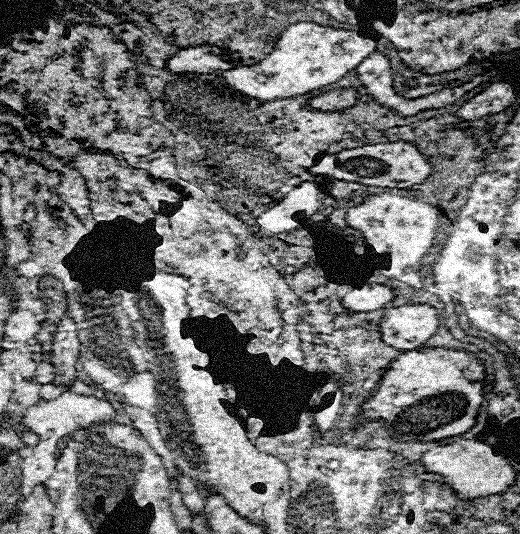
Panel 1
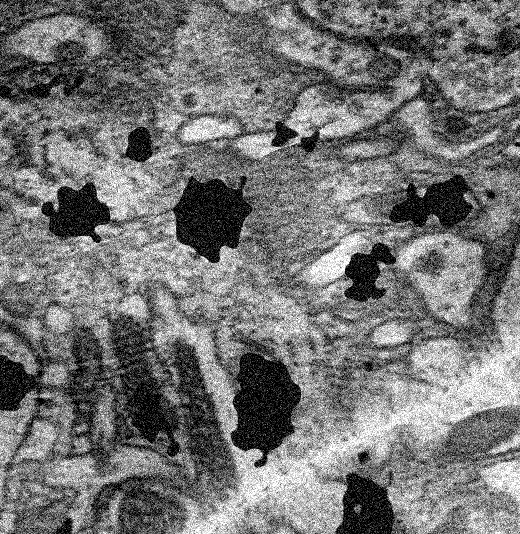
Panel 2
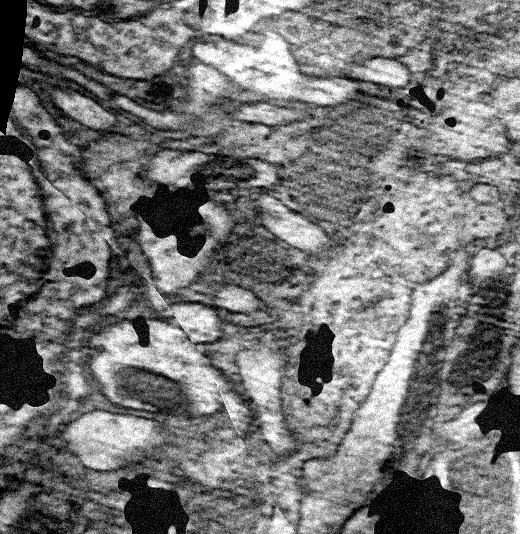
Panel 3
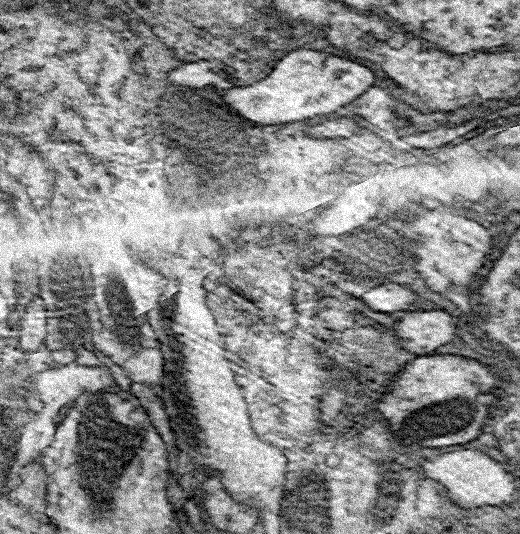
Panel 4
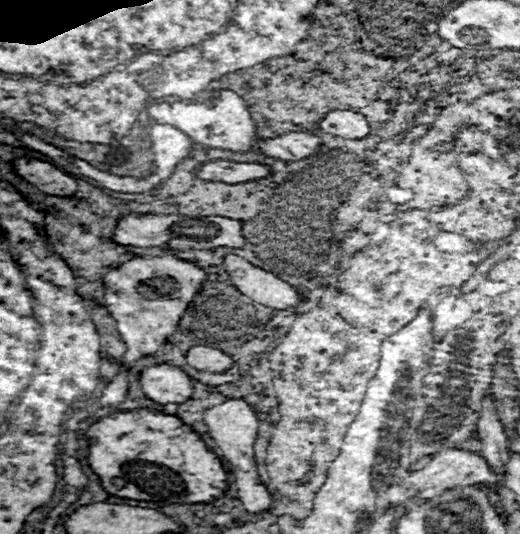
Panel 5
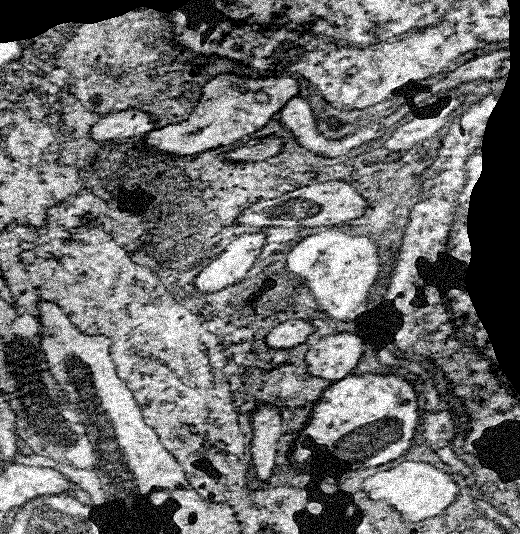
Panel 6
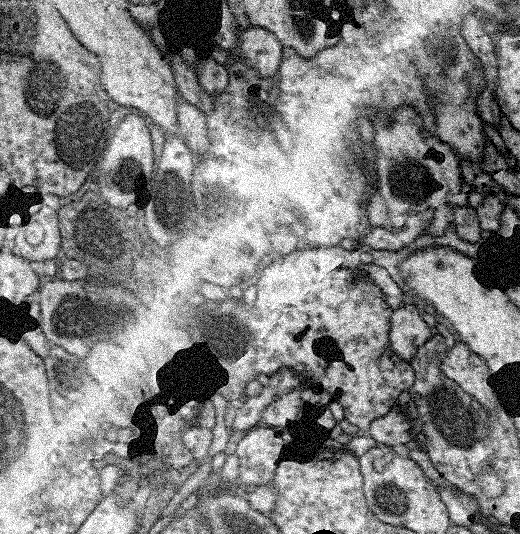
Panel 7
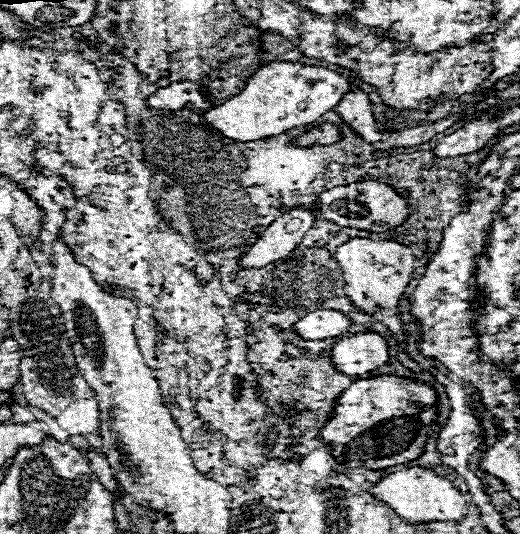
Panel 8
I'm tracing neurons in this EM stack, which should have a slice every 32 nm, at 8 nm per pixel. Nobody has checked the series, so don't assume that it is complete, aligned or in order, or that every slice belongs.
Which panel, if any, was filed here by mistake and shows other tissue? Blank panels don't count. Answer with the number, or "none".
7

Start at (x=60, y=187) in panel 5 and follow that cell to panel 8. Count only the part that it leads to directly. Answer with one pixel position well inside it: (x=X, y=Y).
(x=471, y=138)

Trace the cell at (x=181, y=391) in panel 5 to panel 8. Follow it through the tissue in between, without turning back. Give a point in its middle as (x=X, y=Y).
(x=358, y=356)

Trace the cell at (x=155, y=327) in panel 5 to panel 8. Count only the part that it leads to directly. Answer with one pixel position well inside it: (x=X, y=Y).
(x=377, y=273)

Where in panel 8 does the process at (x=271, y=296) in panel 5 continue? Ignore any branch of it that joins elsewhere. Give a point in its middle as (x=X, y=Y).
(x=279, y=239)

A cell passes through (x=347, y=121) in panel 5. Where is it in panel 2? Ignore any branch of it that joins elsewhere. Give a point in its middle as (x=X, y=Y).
(x=201, y=129)

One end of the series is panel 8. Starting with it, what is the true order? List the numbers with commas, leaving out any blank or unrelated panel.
8, 4, 1, 6, 2, 3, 5

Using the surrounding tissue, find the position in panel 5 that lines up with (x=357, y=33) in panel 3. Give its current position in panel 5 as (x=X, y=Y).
(x=312, y=87)

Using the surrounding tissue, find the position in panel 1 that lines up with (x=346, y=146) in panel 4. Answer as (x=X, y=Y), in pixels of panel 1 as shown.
(x=355, y=114)

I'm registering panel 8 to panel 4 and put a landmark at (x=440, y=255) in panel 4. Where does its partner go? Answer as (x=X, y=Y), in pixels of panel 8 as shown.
(x=363, y=278)

